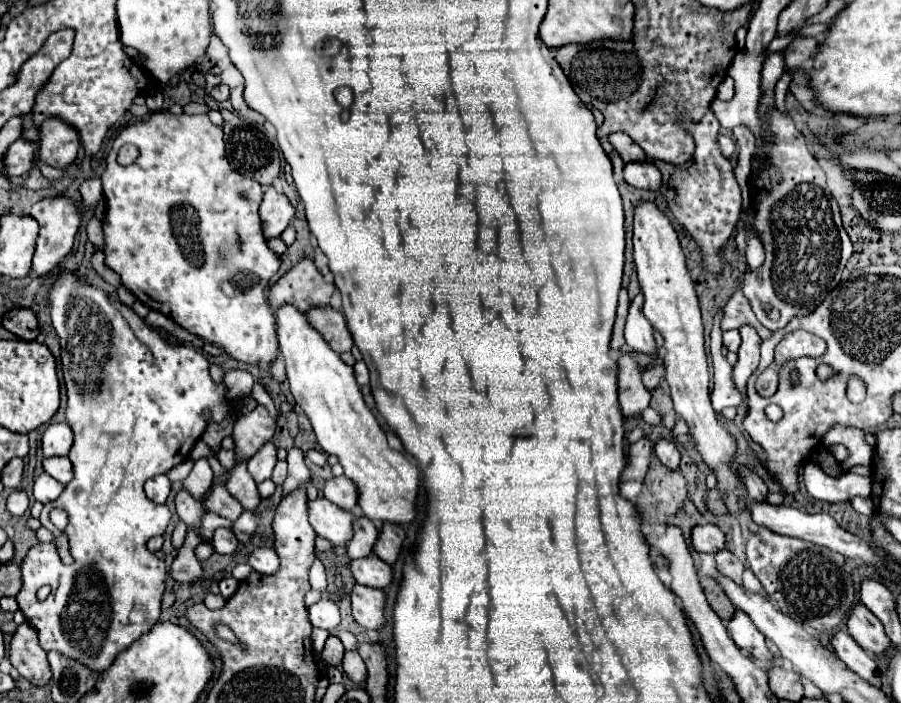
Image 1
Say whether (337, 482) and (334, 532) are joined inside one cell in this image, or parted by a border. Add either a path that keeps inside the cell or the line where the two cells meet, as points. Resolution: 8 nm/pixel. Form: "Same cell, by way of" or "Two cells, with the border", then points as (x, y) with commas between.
Two cells, with the border (324, 497), (328, 499), (328, 501), (335, 503), (338, 507), (341, 507), (342, 509), (347, 509), (348, 511), (358, 511)

